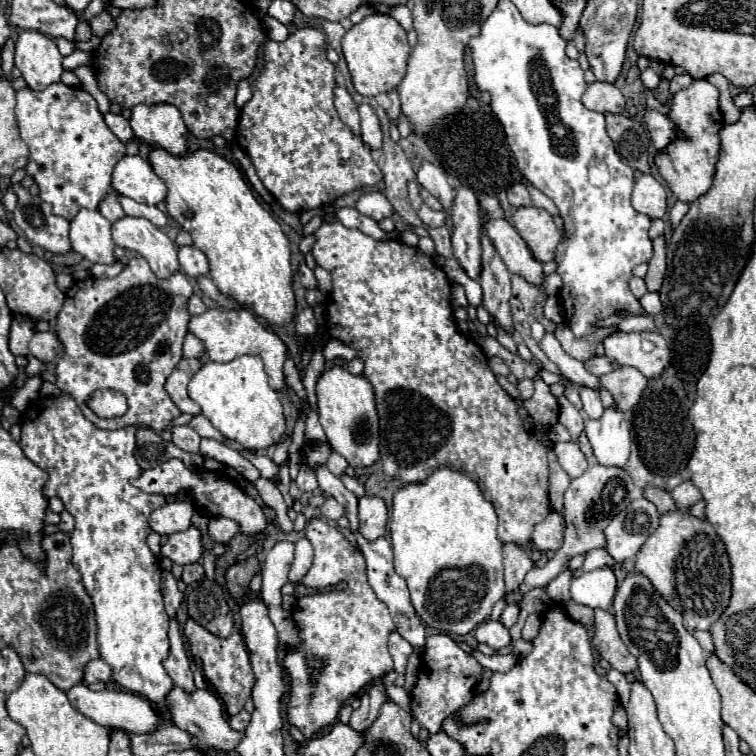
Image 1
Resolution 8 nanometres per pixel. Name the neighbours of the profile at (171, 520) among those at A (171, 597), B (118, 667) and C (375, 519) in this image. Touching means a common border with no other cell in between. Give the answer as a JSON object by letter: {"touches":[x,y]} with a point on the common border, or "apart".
{"A":"apart","B":{"touches":[151,513]},"C":"apart"}

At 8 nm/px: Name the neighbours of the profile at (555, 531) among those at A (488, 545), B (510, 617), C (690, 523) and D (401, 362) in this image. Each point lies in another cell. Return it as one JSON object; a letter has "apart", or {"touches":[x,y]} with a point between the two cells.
{"A":"apart","B":"apart","C":"apart","D":{"touches":[535,526]}}

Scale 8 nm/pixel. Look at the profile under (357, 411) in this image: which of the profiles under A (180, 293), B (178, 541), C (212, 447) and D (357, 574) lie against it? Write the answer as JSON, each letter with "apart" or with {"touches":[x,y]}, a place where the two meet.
{"A":"apart","B":"apart","C":"apart","D":"apart"}

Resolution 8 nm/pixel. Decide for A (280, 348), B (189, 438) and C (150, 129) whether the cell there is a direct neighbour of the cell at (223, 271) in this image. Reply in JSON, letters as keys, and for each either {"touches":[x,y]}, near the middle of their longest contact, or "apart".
{"A":{"touches":[247,308]},"B":"apart","C":{"touches":[169,152]}}

